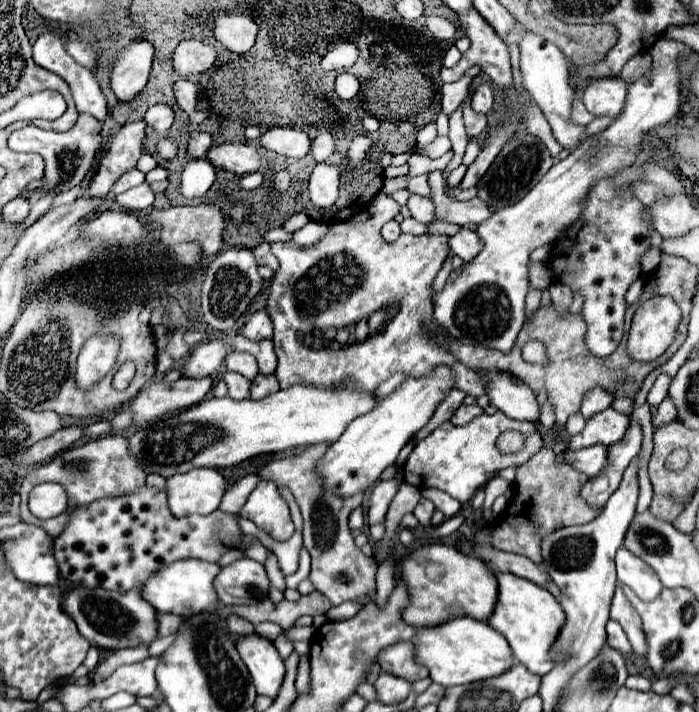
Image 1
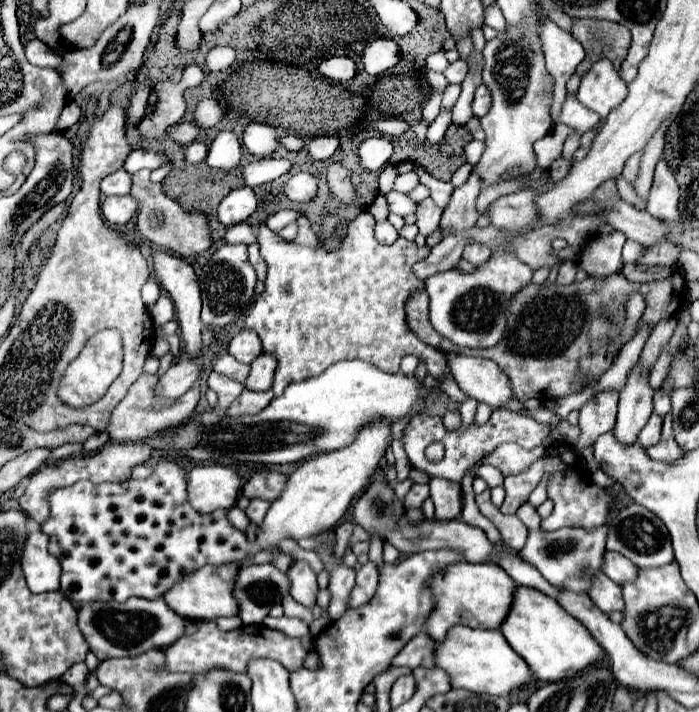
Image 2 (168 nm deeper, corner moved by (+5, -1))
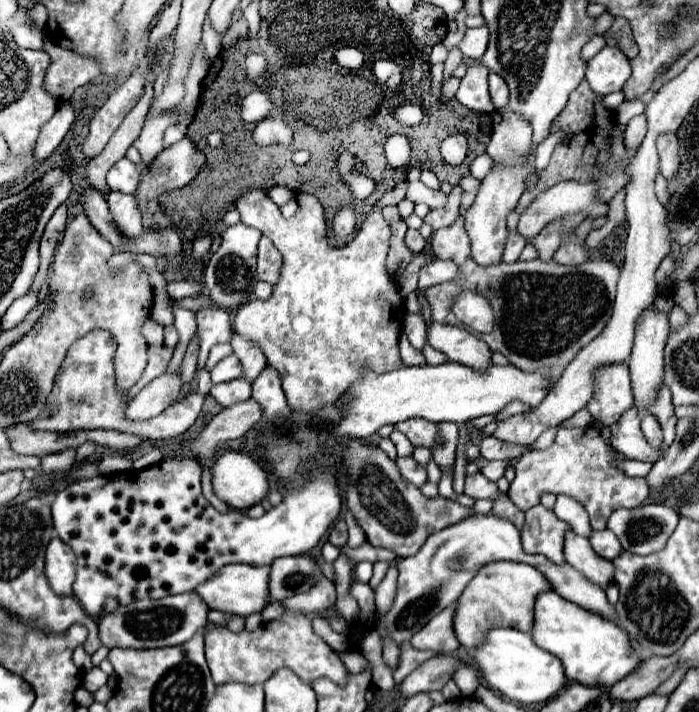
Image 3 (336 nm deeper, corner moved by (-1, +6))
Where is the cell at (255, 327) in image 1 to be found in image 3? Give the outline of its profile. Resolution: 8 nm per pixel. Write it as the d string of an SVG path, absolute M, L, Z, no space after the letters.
M234 335L232 349L234 349L234 355L240 359L242 377L248 383L252 383L266 367L266 357L262 357L262 351L258 351L258 347L254 343L250 343L248 339L244 339L240 335Z

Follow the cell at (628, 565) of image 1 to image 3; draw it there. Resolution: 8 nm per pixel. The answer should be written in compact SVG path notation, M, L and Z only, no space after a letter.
M604 529L604 531L592 531L588 541L592 543L592 549L598 555L602 555L604 559L608 559L608 561L612 561L616 555L622 553L622 545L618 543L618 539L608 529Z

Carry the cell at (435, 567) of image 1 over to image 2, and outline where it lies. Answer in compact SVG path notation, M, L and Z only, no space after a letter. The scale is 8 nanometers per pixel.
M456 562L436 572L428 580L428 588L434 596L434 610L426 620L426 634L432 640L442 642L448 628L456 624L470 628L498 628L510 610L516 582L512 582L512 578L508 578L508 574L496 564Z

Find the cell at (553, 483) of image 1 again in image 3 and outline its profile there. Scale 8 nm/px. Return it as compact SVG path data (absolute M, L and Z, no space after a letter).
M484 437L480 441L480 455L484 459L516 459L522 455L526 447L522 445L510 445L510 443L502 443L496 437Z

